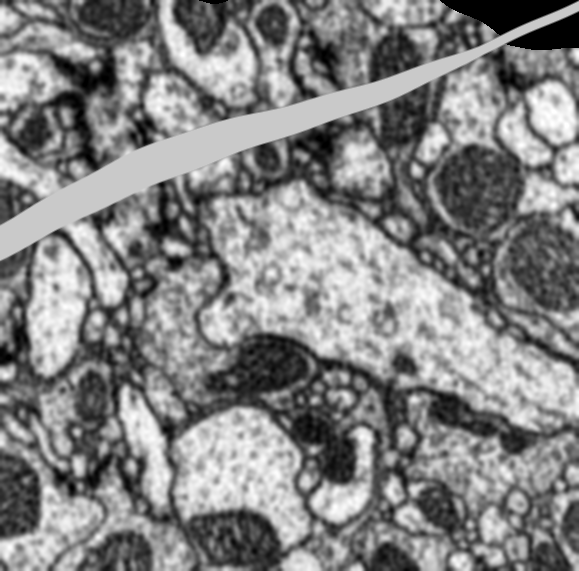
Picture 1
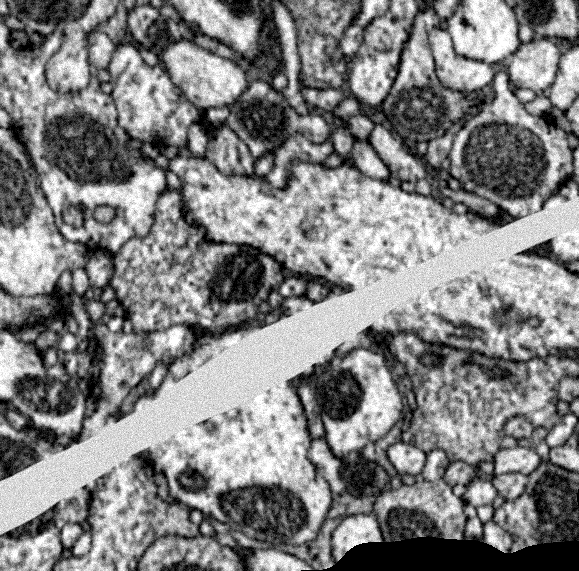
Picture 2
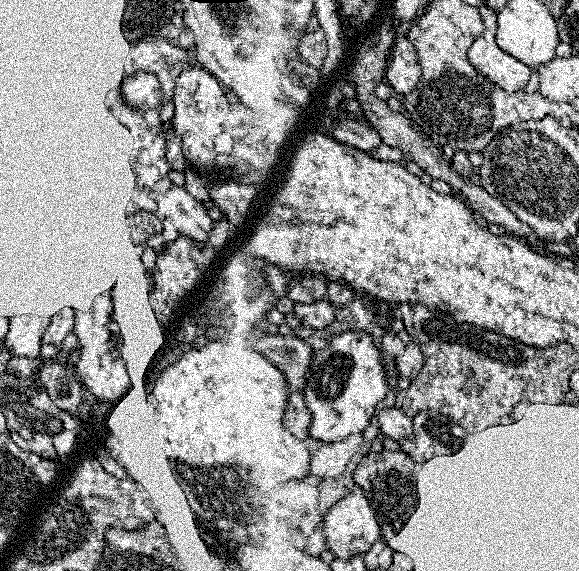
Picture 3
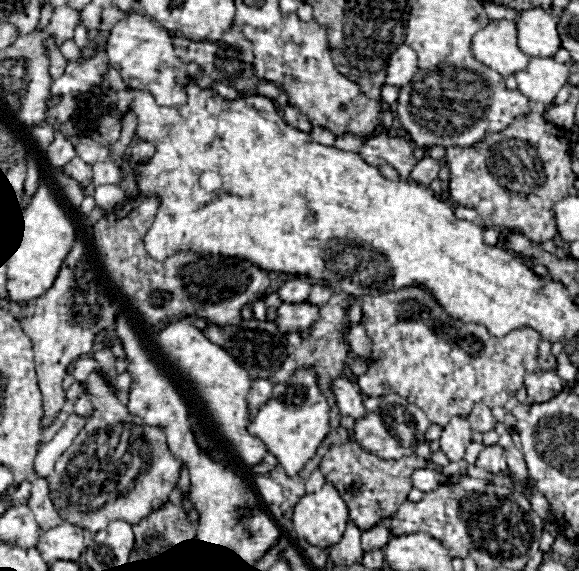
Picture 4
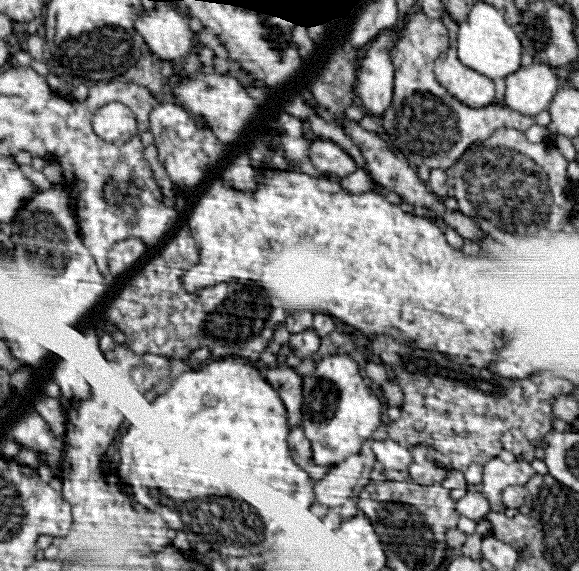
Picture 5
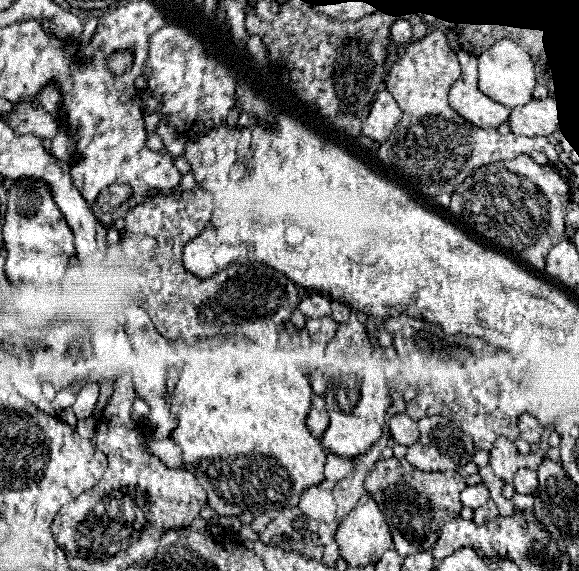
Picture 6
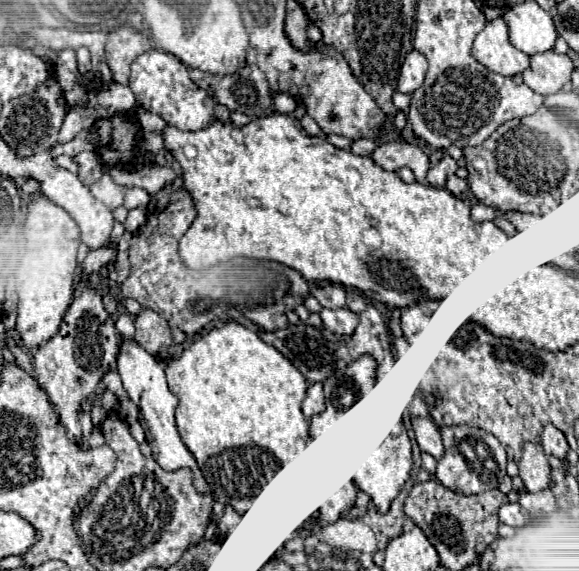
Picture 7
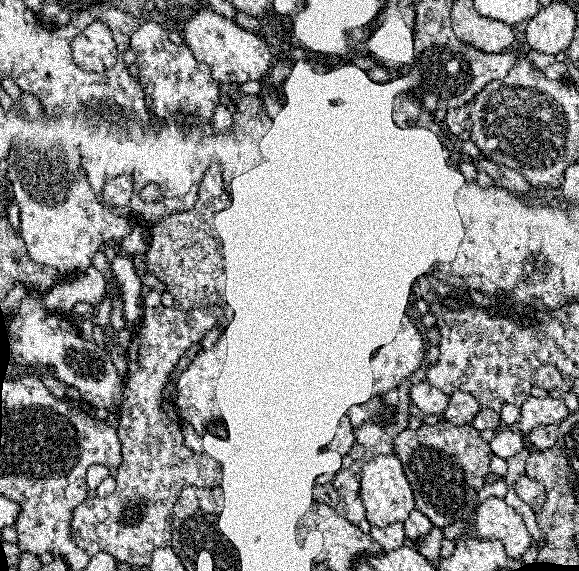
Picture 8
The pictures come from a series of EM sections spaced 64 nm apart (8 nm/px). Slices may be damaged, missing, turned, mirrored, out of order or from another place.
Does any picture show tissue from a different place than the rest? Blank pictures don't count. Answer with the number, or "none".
none

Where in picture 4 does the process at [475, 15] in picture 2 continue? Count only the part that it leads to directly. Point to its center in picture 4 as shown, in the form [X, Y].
[537, 33]

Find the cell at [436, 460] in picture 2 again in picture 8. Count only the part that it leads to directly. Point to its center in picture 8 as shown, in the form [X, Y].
[464, 407]

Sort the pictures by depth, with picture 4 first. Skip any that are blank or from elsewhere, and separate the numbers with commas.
4, 7, 1, 6, 3, 5, 8, 2

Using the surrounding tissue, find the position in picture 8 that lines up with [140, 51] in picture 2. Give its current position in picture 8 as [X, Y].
[166, 29]

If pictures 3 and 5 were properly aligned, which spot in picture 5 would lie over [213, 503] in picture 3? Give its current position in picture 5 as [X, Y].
[197, 532]

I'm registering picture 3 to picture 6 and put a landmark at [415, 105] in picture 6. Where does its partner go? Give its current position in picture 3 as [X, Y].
[436, 59]

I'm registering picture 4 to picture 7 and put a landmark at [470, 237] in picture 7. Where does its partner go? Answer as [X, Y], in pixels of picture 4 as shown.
[446, 237]

